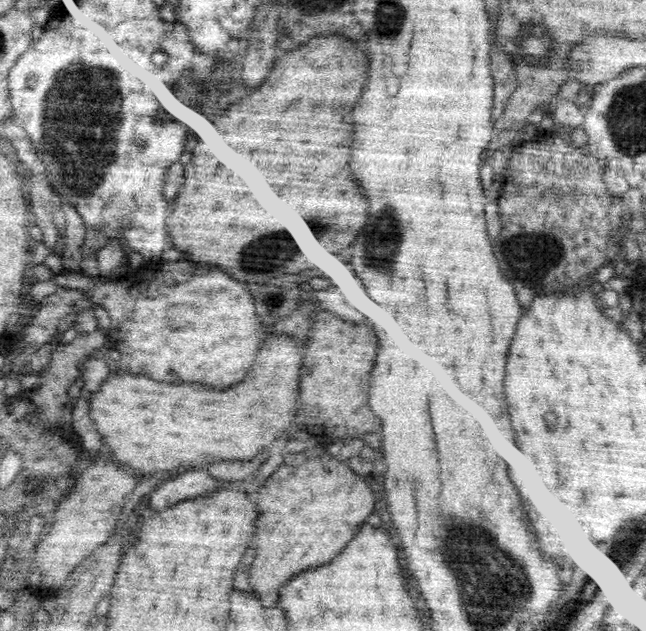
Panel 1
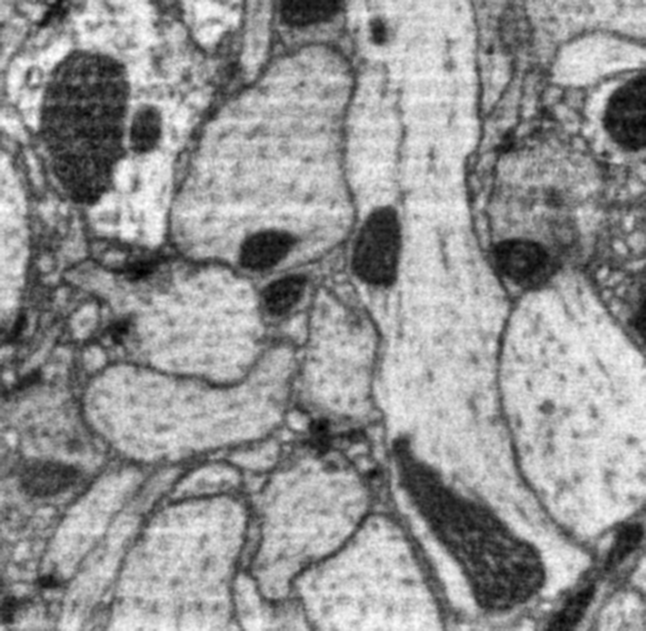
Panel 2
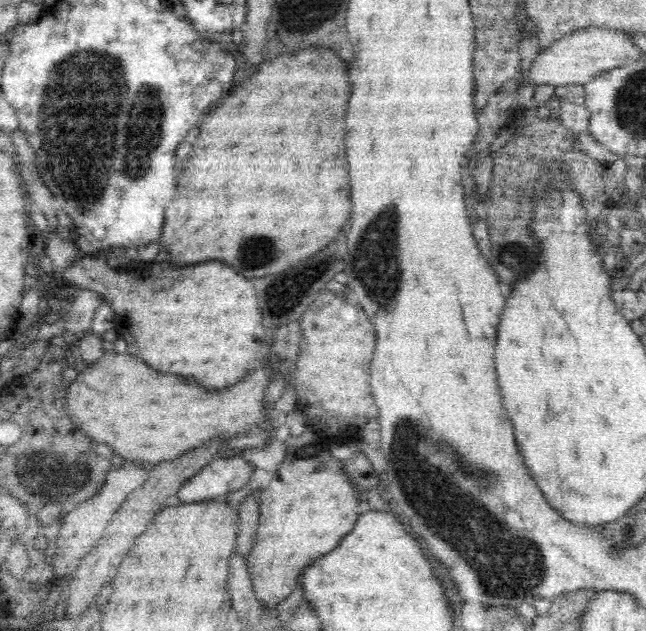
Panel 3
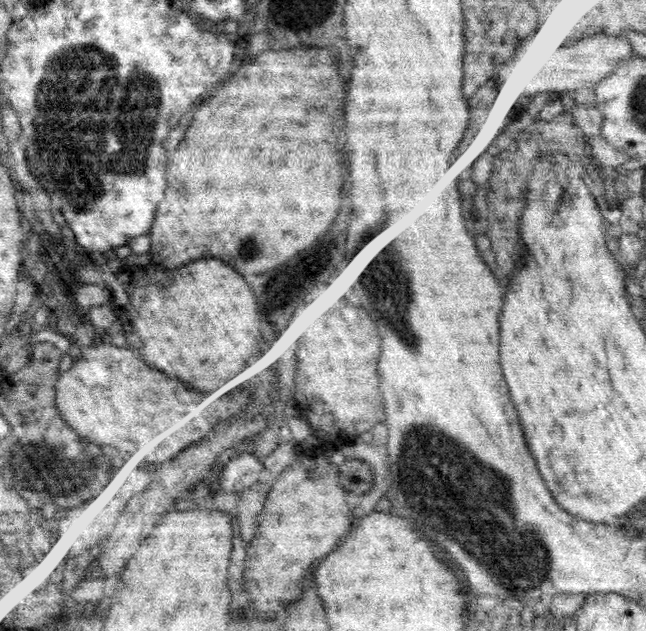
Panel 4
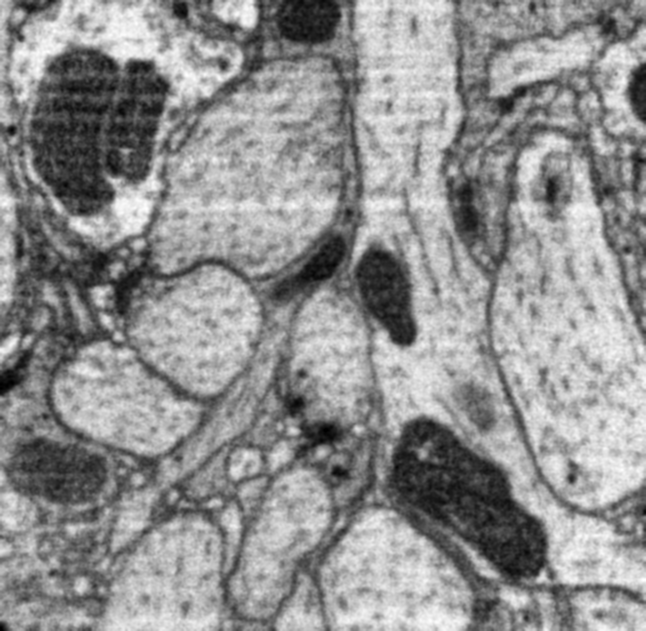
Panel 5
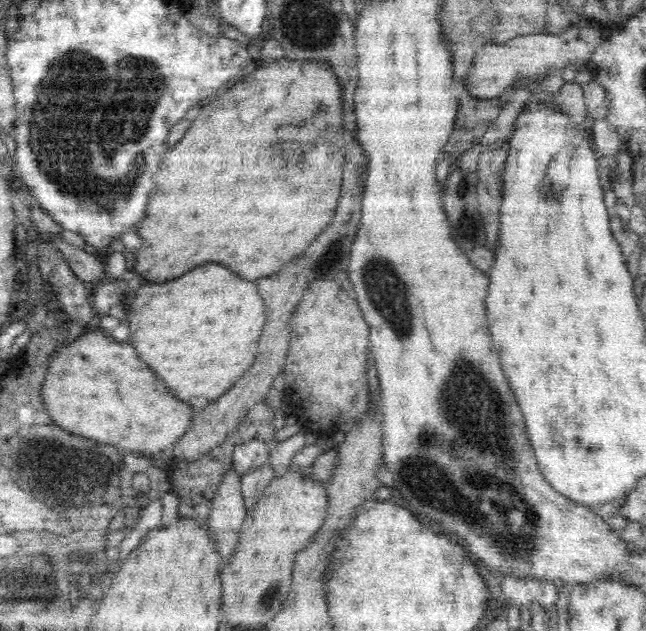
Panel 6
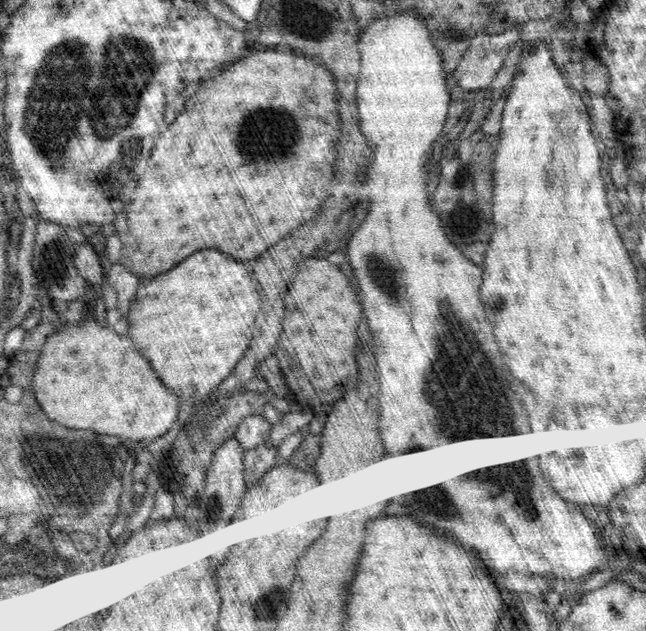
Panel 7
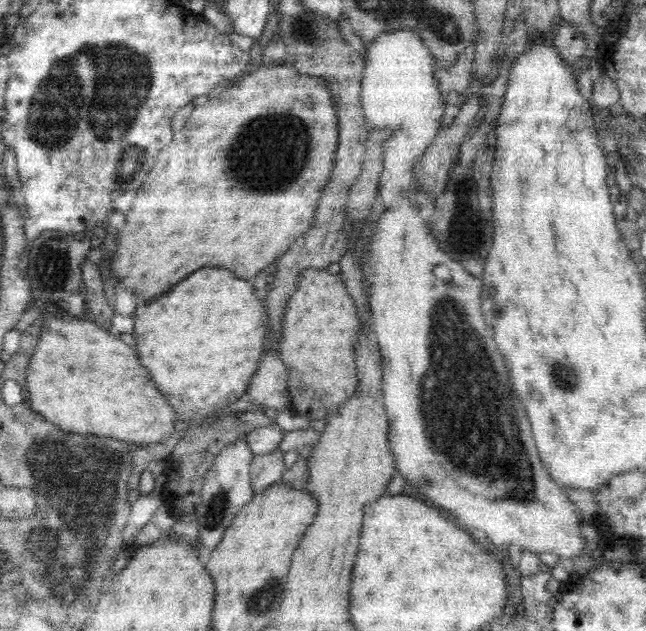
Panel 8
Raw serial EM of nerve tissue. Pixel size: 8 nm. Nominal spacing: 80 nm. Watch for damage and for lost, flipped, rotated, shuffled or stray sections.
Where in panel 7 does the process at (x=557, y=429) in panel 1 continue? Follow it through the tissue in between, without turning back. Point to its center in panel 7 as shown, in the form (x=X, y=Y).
(x=565, y=301)

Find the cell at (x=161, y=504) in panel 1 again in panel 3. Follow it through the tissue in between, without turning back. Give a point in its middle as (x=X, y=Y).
(x=214, y=482)

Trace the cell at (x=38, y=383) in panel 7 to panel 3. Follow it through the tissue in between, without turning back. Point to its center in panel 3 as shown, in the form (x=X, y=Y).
(x=144, y=414)

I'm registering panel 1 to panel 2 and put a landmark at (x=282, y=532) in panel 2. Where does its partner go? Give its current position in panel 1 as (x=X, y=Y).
(x=274, y=539)

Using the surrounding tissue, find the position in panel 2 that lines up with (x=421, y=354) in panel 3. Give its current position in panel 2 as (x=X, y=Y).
(x=421, y=354)

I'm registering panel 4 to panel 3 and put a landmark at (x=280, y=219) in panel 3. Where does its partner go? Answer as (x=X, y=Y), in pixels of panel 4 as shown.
(x=275, y=214)

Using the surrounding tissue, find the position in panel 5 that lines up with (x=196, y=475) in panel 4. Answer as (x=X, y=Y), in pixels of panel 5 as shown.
(x=194, y=473)

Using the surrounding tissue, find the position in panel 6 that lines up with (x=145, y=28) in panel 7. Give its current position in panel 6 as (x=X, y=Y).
(x=149, y=43)

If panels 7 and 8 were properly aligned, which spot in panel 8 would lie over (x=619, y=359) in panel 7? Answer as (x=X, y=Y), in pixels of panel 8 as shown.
(x=621, y=366)

